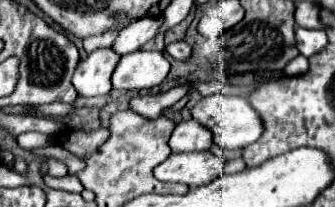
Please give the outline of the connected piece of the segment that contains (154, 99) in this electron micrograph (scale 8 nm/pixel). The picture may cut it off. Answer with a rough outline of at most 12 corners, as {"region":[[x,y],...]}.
{"region":[[186,85],[167,93],[129,99],[135,113],[155,119],[188,92]]}

